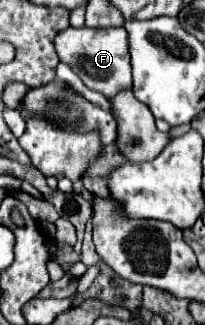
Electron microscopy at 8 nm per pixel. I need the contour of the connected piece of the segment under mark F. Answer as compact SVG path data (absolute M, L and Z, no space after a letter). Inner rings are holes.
M68 27L54 37L54 47L60 61L70 65L70 69L82 79L82 83L88 89L98 91L104 97L114 97L120 89L132 87L128 33L124 27L108 27L108 29Z

